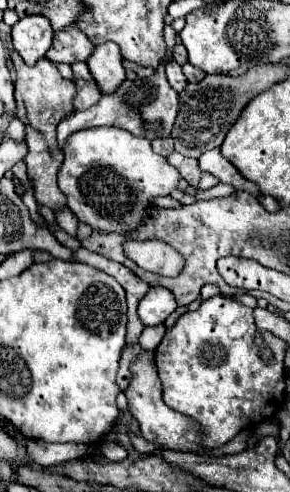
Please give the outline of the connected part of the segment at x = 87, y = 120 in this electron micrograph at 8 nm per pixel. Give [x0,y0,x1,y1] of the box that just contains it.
[57,65,177,149]

